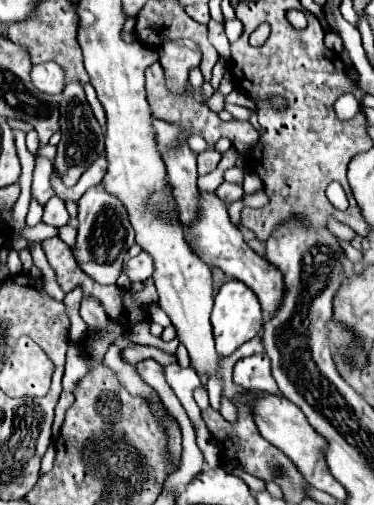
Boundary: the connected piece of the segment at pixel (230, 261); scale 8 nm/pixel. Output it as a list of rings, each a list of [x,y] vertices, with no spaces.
[[[201,194],[199,212],[201,212],[199,220],[189,230],[185,230],[185,240],[193,246],[193,252],[205,264],[217,266],[231,278],[237,278],[243,284],[247,284],[261,302],[263,318],[271,320],[273,312],[277,312],[277,308],[281,308],[281,300],[283,300],[283,292],[285,292],[285,282],[283,282],[281,272],[277,268],[273,268],[273,264],[267,264],[265,258],[261,258],[257,252],[253,252],[245,244],[239,228],[233,226],[229,220],[227,204],[221,202],[215,194]]]

